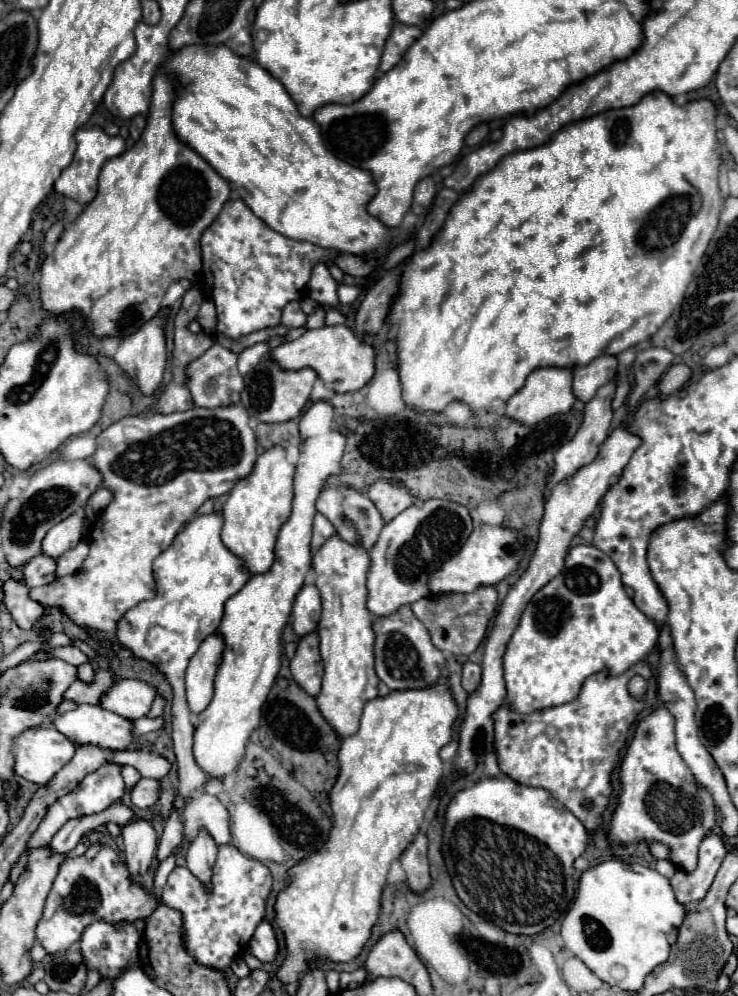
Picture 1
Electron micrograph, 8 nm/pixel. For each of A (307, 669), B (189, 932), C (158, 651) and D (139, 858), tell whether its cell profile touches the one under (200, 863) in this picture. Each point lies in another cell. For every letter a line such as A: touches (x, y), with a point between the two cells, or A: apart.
A: apart
B: touches (211, 871)
C: touches (209, 832)
D: apart

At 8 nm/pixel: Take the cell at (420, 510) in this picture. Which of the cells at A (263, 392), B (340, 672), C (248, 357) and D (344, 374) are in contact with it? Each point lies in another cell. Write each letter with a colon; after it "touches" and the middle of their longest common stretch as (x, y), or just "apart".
A: apart
B: touches (366, 585)
C: apart
D: apart

